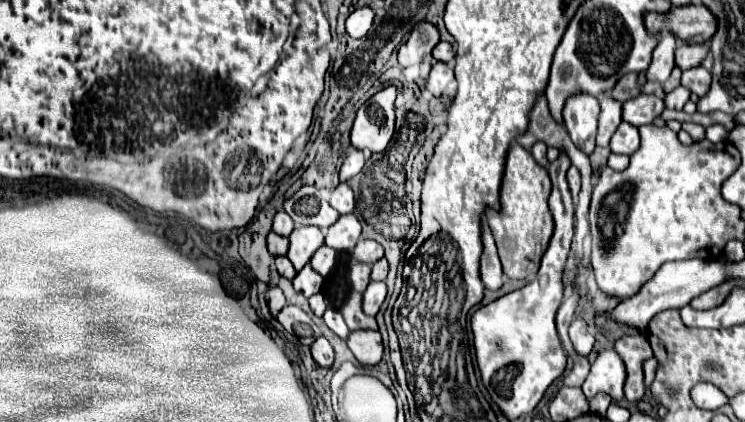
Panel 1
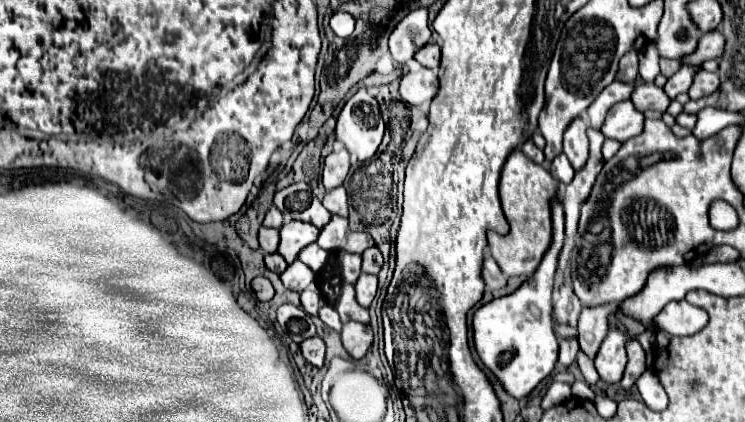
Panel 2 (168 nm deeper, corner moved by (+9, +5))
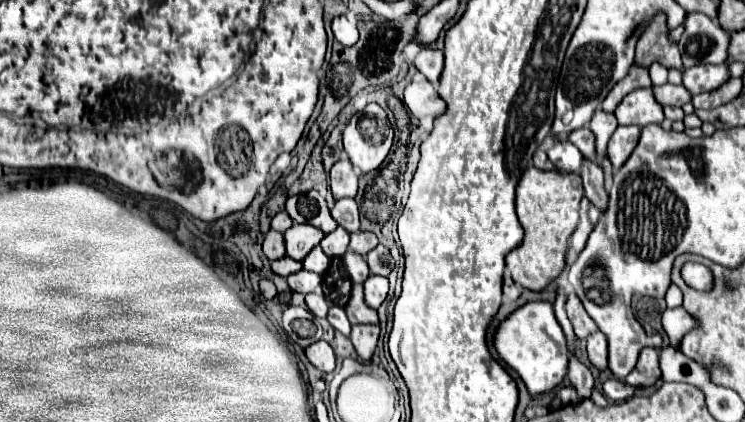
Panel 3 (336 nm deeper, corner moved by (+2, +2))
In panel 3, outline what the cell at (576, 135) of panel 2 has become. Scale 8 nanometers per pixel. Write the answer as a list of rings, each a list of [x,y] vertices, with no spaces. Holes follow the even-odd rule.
[[[584,157],[582,167],[580,167],[580,177],[584,181],[584,191],[586,197],[600,209],[606,209],[606,201],[608,201],[608,193],[604,189],[604,173],[602,167],[598,163],[590,163],[590,159]]]

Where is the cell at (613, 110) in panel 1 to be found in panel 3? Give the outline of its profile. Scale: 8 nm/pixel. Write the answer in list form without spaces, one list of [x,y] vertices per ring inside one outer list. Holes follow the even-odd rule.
[[[632,65],[630,73],[628,73],[620,83],[616,83],[614,89],[608,93],[608,97],[602,101],[602,111],[606,111],[606,113],[614,113],[614,109],[618,107],[618,103],[620,103],[630,91],[644,89],[644,87],[650,87],[650,85],[652,85],[652,81],[650,81],[648,69]]]

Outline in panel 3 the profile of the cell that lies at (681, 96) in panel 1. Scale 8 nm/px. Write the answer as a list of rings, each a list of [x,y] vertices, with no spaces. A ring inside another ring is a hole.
[[[700,63],[700,65],[695,65],[694,67],[690,67],[690,69],[684,69],[682,85],[684,85],[692,95],[696,95],[696,93],[704,93],[704,91],[718,89],[726,79],[728,79],[727,65]]]

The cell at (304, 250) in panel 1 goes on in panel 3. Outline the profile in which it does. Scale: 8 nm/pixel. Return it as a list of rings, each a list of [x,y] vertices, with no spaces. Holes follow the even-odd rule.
[[[292,225],[286,233],[286,255],[292,257],[294,261],[302,261],[314,245],[320,245],[324,233],[318,227],[312,225]]]

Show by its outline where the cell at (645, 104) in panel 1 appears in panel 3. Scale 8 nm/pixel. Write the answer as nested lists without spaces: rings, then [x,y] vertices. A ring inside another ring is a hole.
[[[660,85],[660,87],[652,87],[654,91],[654,99],[658,99],[658,103],[662,107],[666,105],[674,105],[674,107],[682,107],[684,103],[690,101],[690,93],[682,87],[682,85]]]

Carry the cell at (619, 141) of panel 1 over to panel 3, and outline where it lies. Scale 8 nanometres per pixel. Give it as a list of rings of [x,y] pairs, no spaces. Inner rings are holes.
[[[636,89],[622,99],[622,103],[614,111],[618,125],[650,125],[662,123],[664,113],[662,107],[656,103],[652,89]]]

